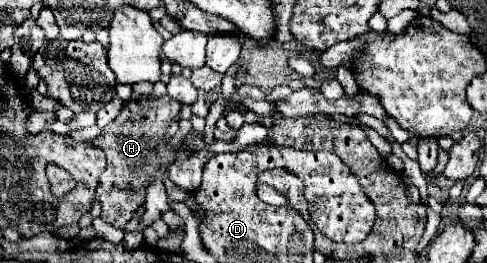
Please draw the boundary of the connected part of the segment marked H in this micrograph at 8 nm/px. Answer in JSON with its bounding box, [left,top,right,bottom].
[92,95,181,229]

